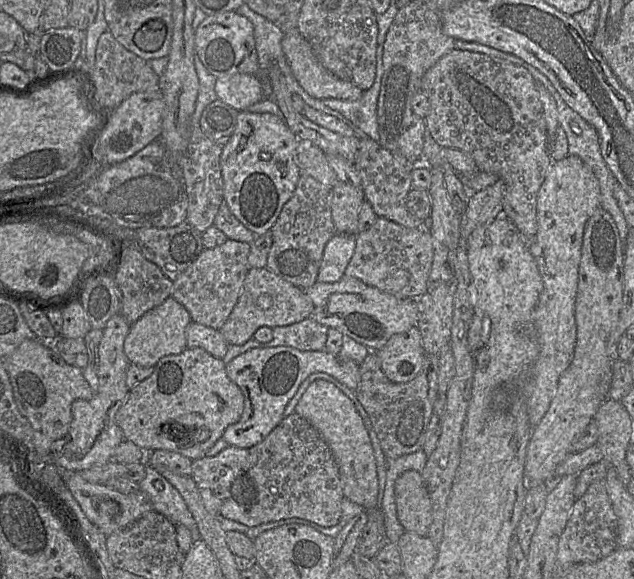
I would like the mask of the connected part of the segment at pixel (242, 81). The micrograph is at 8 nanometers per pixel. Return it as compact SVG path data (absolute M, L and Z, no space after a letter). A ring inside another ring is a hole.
M236 73L228 78L217 79L215 92L219 100L241 111L263 100L265 81L260 76Z

